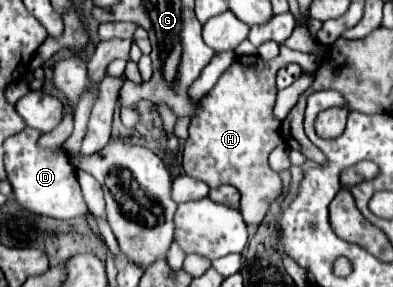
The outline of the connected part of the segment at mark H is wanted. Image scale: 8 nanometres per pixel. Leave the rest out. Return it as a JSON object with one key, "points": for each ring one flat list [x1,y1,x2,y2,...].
{"points":[[281,47,281,53,273,61,263,61,257,55,251,57,237,57,231,67,219,77,217,85,199,101,197,113,193,115,193,121,189,125,189,139,183,145,183,169,189,177,197,177,199,181,205,181,209,187,219,187,219,185,235,185,241,193,241,215,247,225,259,225,271,205,281,195,281,179,279,175,269,167,267,157,269,153,283,143,279,127,281,123,273,117,273,105,275,105,275,75,277,71,287,65,287,63,297,63,301,69,317,69,319,67,319,57,313,53,299,53,291,51,287,47]]}

